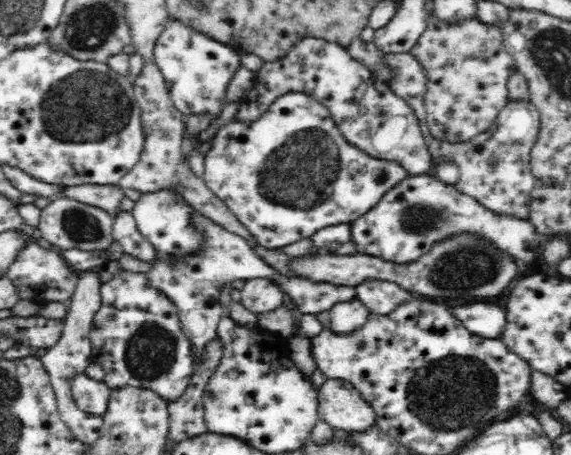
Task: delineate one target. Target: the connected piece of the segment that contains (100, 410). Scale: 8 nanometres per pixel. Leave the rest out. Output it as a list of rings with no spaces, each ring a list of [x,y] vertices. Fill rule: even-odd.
[[[80,373],[70,381],[70,391],[77,407],[87,414],[103,417],[109,409],[112,393],[104,381],[96,381],[87,374]]]

